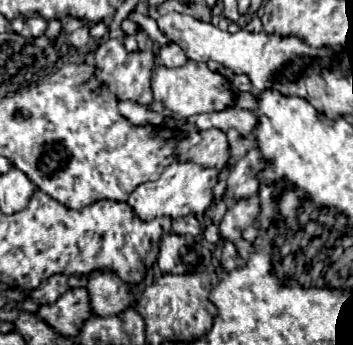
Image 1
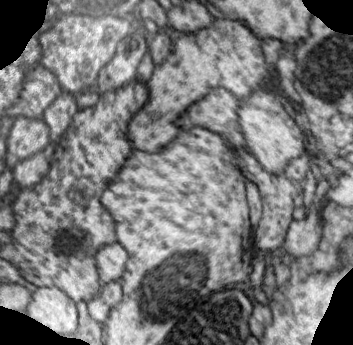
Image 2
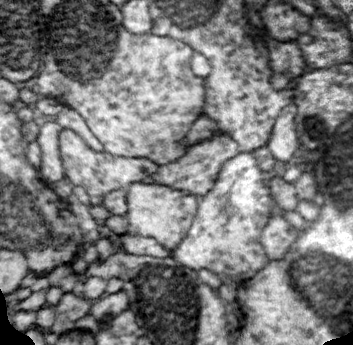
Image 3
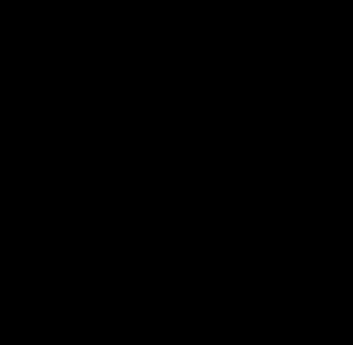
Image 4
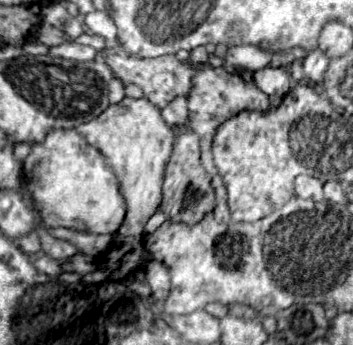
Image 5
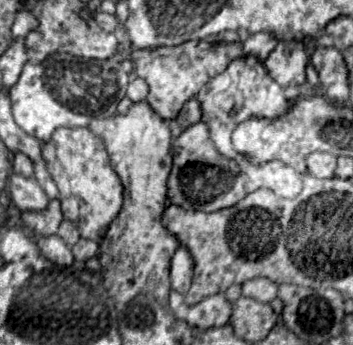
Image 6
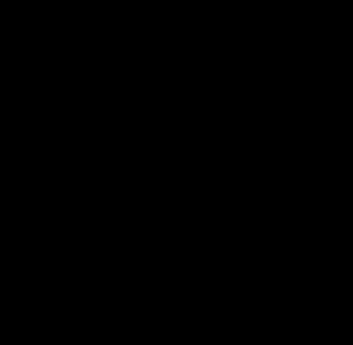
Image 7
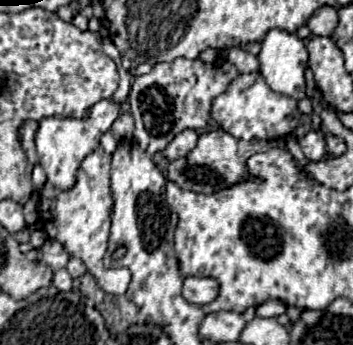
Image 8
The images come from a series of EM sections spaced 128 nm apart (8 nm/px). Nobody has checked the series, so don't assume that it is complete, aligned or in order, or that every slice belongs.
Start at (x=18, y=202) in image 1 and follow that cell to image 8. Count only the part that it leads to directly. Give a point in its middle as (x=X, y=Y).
(x=312, y=145)

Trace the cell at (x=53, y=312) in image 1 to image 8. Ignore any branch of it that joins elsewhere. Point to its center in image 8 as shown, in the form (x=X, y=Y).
(x=265, y=335)

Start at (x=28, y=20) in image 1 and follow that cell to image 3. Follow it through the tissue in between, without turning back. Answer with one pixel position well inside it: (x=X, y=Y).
(x=7, y=91)

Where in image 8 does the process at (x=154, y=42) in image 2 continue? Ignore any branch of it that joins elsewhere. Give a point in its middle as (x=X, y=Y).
(x=52, y=255)

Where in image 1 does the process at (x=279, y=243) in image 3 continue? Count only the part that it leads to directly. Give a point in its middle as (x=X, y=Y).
(x=242, y=215)

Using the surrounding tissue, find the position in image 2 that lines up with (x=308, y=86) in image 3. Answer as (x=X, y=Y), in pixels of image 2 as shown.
(x=73, y=75)

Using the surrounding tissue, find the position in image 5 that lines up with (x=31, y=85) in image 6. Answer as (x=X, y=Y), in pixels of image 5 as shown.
(x=13, y=94)

